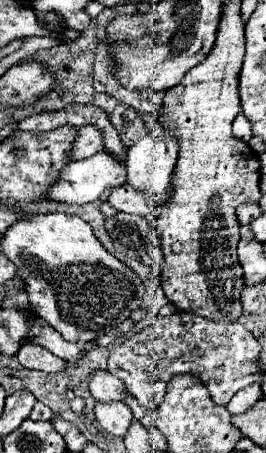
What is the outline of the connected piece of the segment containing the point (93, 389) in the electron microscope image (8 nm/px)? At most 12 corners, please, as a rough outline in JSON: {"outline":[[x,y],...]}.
{"outline":[[96,369],[88,389],[96,401],[122,401],[124,383]]}

